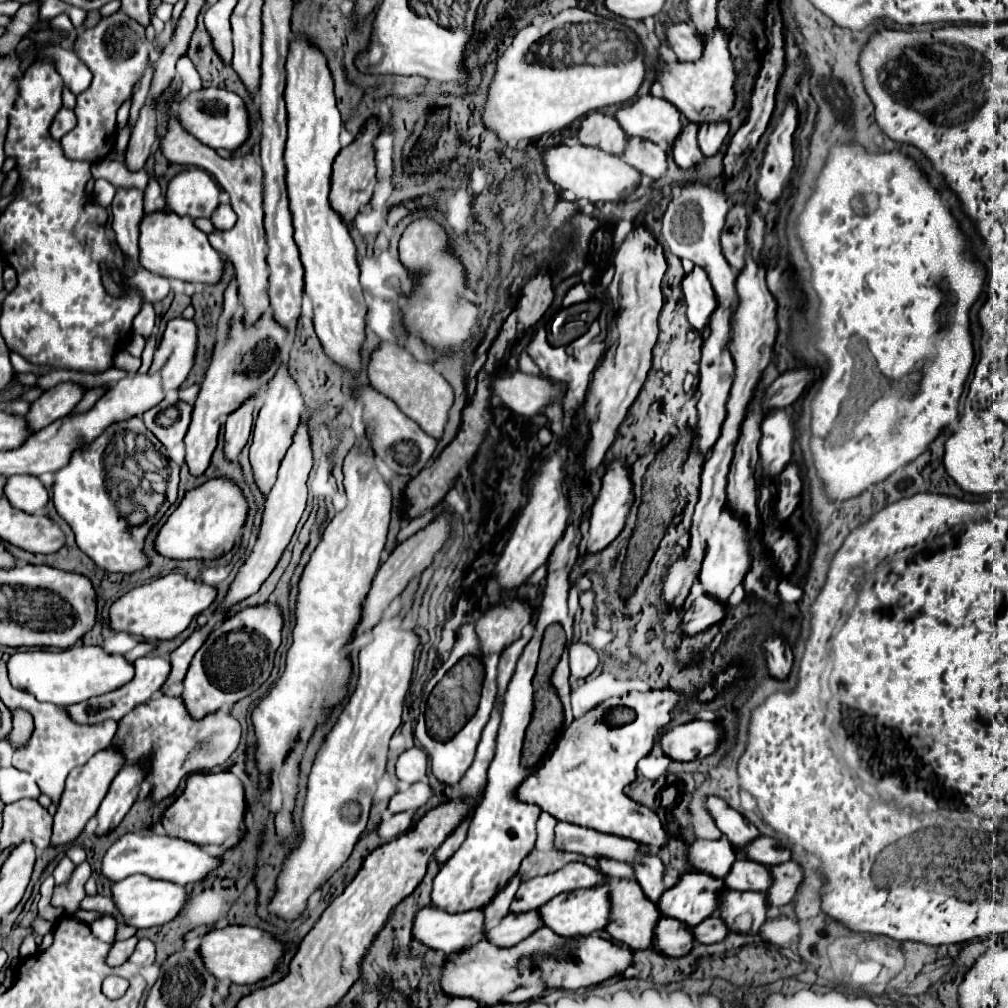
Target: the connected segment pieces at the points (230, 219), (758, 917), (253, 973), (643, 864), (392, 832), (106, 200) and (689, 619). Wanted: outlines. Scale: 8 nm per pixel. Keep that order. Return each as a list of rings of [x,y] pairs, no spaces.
[[[227,198],[221,200],[221,204],[217,206],[217,212],[213,212],[213,216],[211,216],[211,222],[213,222],[215,228],[221,228],[221,230],[227,230],[227,228],[235,226],[237,214],[233,212],[231,202]]]
[[[725,888],[725,892],[719,894],[719,906],[717,906],[717,916],[723,920],[723,924],[731,930],[737,932],[735,920],[741,914],[751,914],[755,918],[755,928],[759,928],[765,922],[765,912],[767,912],[767,900],[763,892],[737,892]]]
[[[251,926],[213,928],[205,936],[201,936],[199,946],[199,956],[211,976],[215,976],[217,980],[229,980],[233,984],[247,984],[247,986],[271,976],[281,954],[283,954],[281,942],[277,942],[271,934]]]
[[[655,852],[649,854],[641,854],[633,860],[631,864],[637,884],[643,888],[645,896],[653,902],[657,902],[657,896],[661,896],[661,892],[665,892],[665,886],[661,882],[663,878],[663,862],[659,860],[659,856]]]
[[[399,812],[399,814],[391,814],[391,816],[385,816],[381,820],[381,824],[377,826],[377,834],[379,838],[383,838],[385,842],[397,838],[399,834],[407,832],[411,828],[411,814],[407,812]]]
[[[97,180],[97,182],[95,182],[95,200],[97,200],[101,206],[109,208],[113,196],[115,196],[115,186],[113,186],[111,182],[107,182],[107,180]]]
[[[703,594],[697,600],[693,600],[693,604],[685,610],[679,624],[679,632],[685,636],[695,636],[705,628],[721,622],[725,612],[727,612],[725,604],[719,604],[711,596]]]

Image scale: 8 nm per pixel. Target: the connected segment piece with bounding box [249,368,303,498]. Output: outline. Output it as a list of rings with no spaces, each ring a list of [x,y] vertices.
[[[287,368],[277,370],[273,380],[267,384],[265,404],[257,414],[255,428],[253,428],[253,444],[251,444],[251,452],[249,452],[249,462],[251,462],[255,484],[257,484],[259,492],[265,498],[267,498],[269,490],[273,488],[273,484],[275,484],[277,470],[279,470],[279,464],[281,464],[283,456],[287,454],[287,448],[293,444],[293,436],[295,436],[297,424],[299,424],[301,410],[303,410],[303,398],[299,394],[297,384],[289,376]]]

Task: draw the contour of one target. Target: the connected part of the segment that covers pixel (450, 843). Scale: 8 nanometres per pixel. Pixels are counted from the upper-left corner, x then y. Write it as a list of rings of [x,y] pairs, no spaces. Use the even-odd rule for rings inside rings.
[[[467,818],[467,820],[463,820],[463,824],[441,844],[441,848],[435,852],[435,860],[437,860],[437,864],[441,866],[445,860],[449,860],[457,850],[459,850],[459,846],[463,844],[463,840],[465,840],[465,836],[467,836],[467,828],[469,828],[469,822],[471,822],[471,818]]]

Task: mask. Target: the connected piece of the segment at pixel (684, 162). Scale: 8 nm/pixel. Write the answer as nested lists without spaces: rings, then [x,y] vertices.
[[[685,122],[681,134],[677,136],[677,140],[673,142],[673,158],[677,162],[677,166],[681,168],[693,168],[695,164],[703,162],[705,156],[701,156],[701,150],[697,148],[697,124],[693,122]]]

